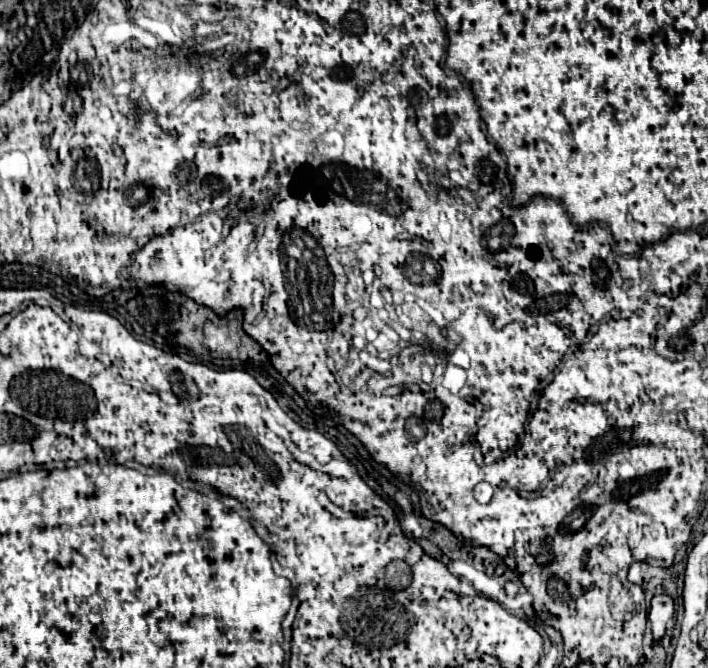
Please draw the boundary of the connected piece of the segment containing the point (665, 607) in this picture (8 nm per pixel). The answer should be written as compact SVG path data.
M656 595L652 599L652 607L648 613L648 619L652 625L652 635L654 640L659 640L666 631L666 623L672 619L674 615L674 607L672 607L672 599L668 595Z

